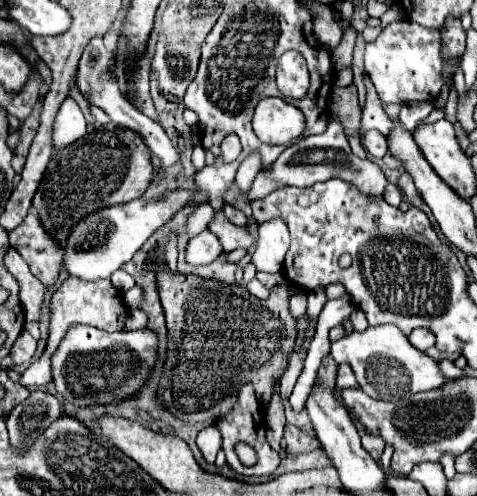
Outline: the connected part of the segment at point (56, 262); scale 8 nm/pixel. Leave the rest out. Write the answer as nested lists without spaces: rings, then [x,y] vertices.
[[[30,212],[26,220],[12,232],[8,232],[10,246],[18,250],[18,254],[30,266],[30,272],[46,286],[52,288],[62,270],[62,248],[58,248],[56,240],[42,228],[40,216]]]

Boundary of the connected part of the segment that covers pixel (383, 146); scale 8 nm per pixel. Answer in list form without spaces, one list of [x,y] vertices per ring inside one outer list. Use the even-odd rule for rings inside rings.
[[[370,130],[370,132],[364,136],[364,146],[366,146],[366,150],[368,150],[374,158],[384,158],[384,154],[388,152],[386,138],[384,138],[378,130]]]

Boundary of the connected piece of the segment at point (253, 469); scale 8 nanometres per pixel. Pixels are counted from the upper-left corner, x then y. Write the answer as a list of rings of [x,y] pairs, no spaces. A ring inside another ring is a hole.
[[[250,382],[242,384],[242,390],[238,390],[238,400],[234,402],[234,408],[232,408],[226,416],[222,416],[214,426],[222,432],[222,450],[224,450],[224,454],[226,454],[228,466],[230,466],[234,472],[238,472],[238,474],[242,474],[242,476],[270,476],[270,474],[278,468],[278,454],[270,448],[270,444],[268,444],[266,438],[264,408],[262,408],[262,404],[258,402],[258,398],[256,398],[254,388],[252,388]],[[236,442],[246,442],[246,444],[250,444],[250,446],[256,450],[256,454],[258,454],[258,464],[256,464],[256,466],[250,466],[250,468],[248,468],[248,466],[240,464],[240,460],[238,460],[238,456],[236,456],[236,452],[234,452],[234,444],[236,444]]]

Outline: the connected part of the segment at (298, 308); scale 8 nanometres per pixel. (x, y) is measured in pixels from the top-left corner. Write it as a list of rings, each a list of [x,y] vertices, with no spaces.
[[[305,294],[294,295],[290,298],[290,312],[297,318],[306,313],[307,296]]]

